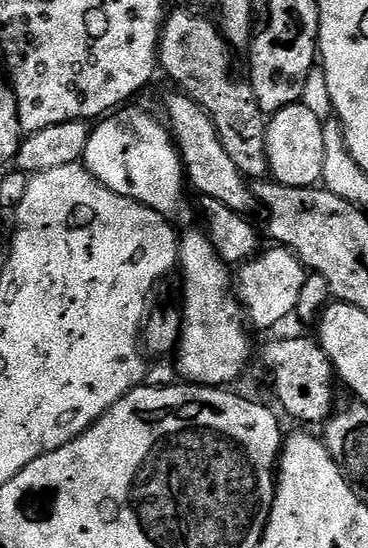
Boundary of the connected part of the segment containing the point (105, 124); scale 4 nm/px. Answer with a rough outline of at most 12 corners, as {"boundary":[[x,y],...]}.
{"boundary":[[122,106],[91,127],[84,167],[175,218],[182,157],[161,119]]}

